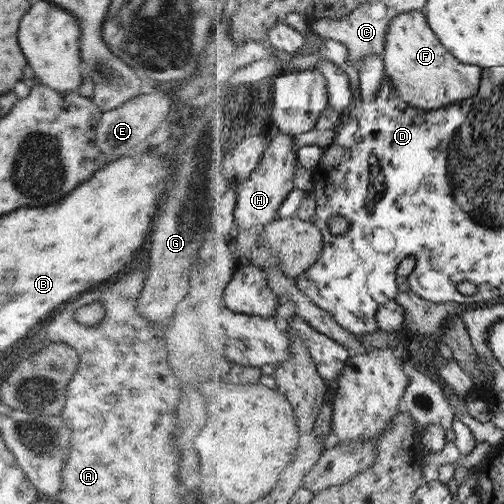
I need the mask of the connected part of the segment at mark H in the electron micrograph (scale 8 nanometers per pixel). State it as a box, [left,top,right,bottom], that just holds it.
[236,133,298,233]

